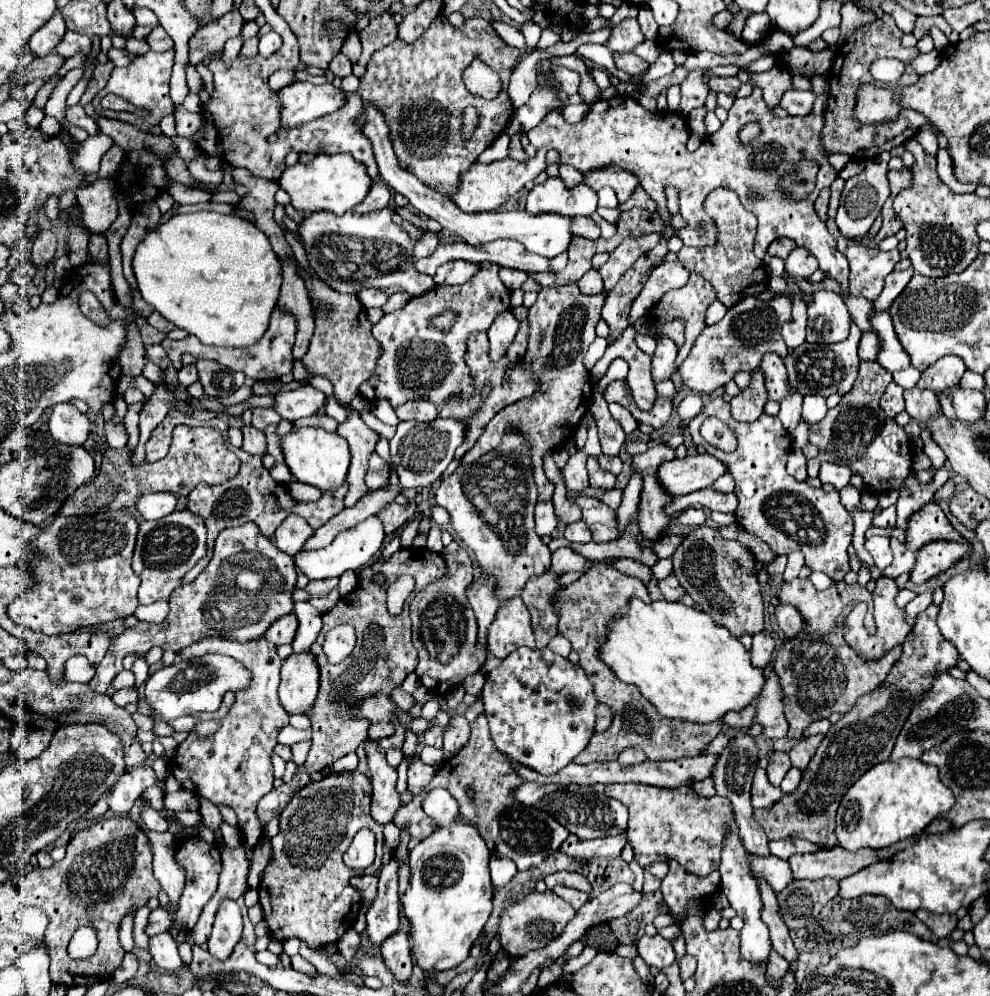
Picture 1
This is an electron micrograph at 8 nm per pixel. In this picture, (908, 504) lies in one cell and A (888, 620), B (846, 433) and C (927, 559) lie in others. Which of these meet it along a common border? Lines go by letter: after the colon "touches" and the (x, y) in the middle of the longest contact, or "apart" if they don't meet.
A: apart
B: touches (904, 479)
C: apart

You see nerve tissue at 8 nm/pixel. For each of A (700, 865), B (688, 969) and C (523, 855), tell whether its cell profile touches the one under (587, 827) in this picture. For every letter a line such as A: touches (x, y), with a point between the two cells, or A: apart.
A: touches (624, 805)
B: apart
C: touches (539, 809)

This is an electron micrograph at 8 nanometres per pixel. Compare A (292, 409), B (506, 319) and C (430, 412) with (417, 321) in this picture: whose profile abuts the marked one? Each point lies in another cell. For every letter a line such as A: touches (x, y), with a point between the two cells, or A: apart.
A: apart
B: touches (497, 316)
C: touches (418, 398)

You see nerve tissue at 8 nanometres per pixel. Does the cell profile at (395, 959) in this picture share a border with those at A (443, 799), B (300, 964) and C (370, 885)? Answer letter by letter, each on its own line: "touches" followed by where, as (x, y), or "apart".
A: touches (410, 946)
B: apart
C: apart

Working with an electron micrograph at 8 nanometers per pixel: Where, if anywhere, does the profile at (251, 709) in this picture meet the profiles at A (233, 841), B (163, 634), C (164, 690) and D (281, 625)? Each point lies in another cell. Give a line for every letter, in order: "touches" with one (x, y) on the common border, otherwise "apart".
A: touches (240, 833)
B: touches (220, 637)
C: touches (226, 655)
D: touches (269, 641)

